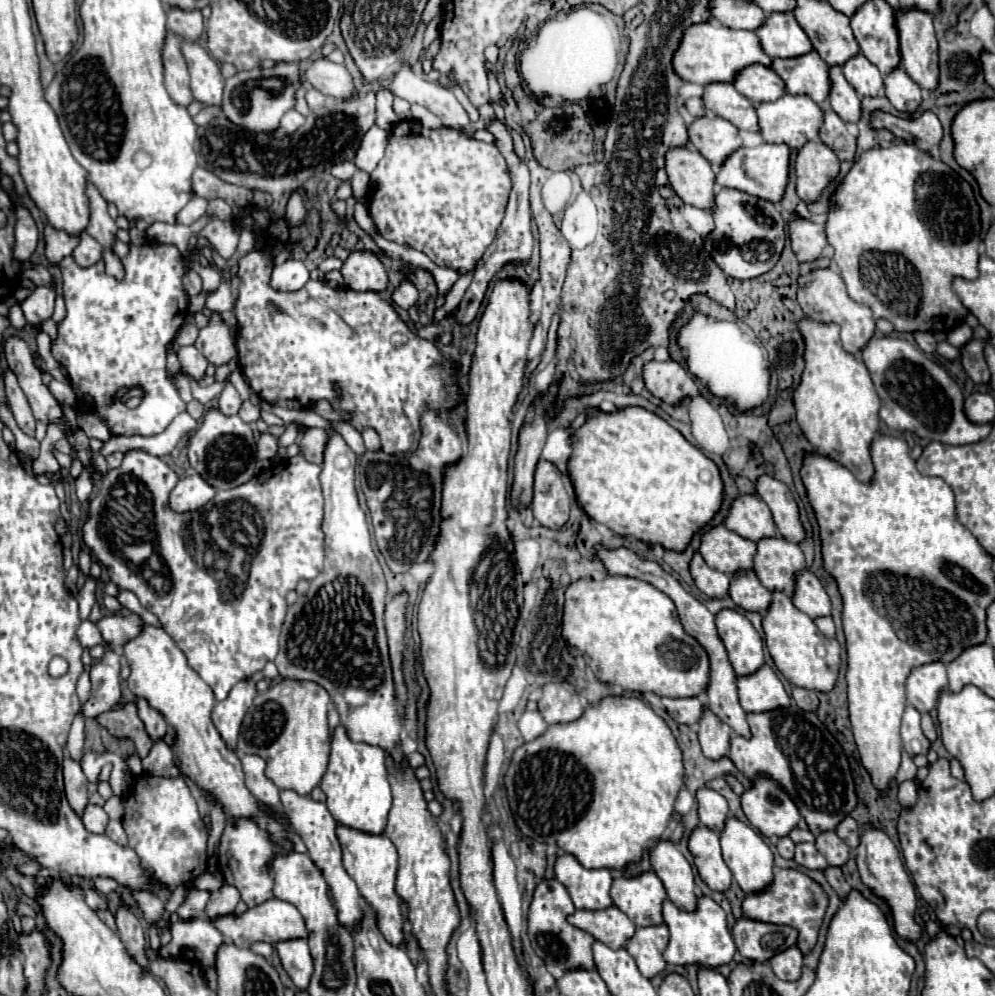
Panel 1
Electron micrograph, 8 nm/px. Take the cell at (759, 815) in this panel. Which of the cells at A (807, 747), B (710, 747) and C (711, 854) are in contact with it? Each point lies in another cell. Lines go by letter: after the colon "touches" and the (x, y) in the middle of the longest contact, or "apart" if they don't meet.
A: touches (783, 790)
B: apart
C: apart

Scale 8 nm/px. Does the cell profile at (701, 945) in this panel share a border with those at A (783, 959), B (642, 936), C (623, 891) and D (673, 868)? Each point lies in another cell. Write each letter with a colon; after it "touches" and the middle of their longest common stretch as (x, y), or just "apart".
A: apart
B: touches (666, 944)
C: touches (662, 912)
D: touches (683, 910)

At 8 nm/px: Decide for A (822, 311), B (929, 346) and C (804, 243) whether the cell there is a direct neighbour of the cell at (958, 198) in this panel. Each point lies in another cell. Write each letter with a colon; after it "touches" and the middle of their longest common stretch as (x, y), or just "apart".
A: touches (851, 297)
B: touches (922, 331)
C: touches (825, 234)

